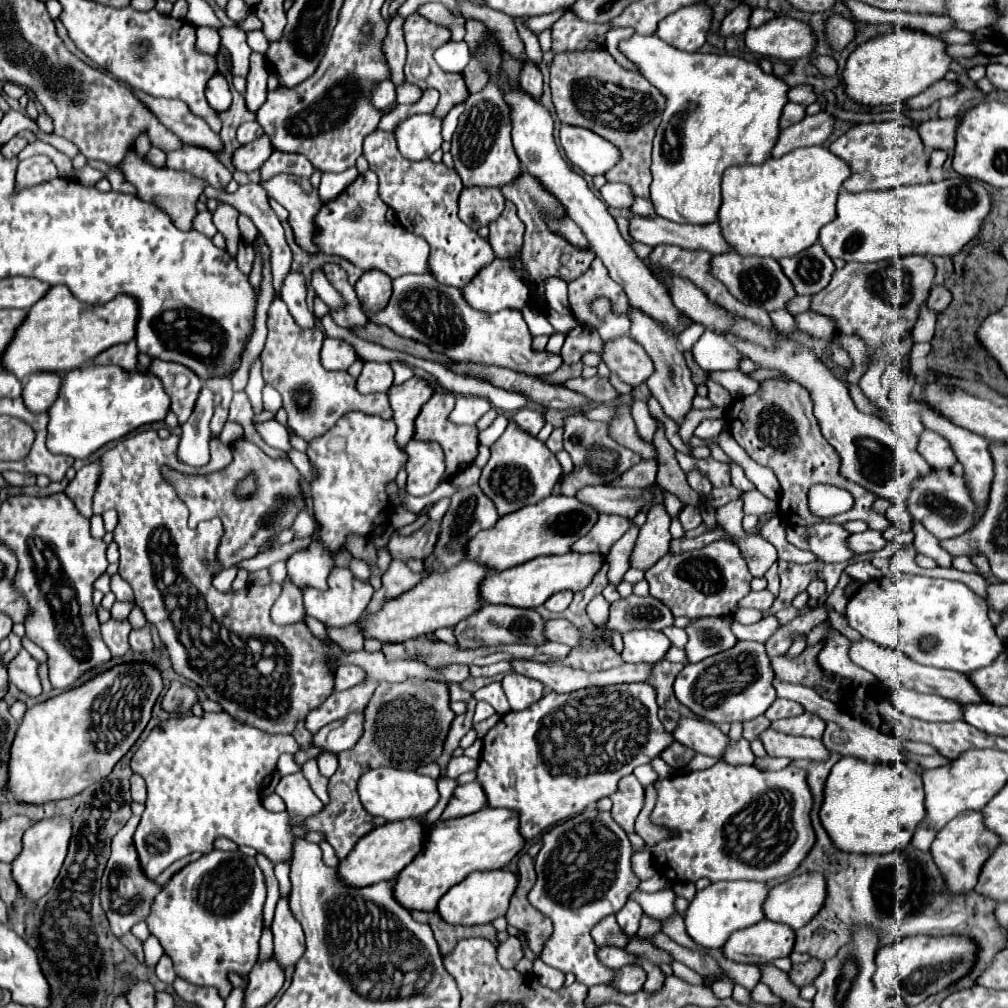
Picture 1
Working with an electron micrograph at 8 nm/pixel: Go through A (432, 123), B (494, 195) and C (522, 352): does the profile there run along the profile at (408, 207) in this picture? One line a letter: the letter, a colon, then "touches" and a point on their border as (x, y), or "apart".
A: touches (403, 154)
B: touches (458, 213)
C: touches (443, 283)

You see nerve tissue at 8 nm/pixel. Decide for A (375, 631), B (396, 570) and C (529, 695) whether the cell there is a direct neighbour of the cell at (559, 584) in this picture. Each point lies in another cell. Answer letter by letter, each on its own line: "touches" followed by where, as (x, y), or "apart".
A: touches (478, 587)
B: apart
C: apart

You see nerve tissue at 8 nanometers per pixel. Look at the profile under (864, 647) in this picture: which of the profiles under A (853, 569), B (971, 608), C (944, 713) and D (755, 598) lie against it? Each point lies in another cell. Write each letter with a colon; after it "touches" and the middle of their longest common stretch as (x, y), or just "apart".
A: apart
B: touches (913, 659)
C: touches (928, 693)
D: apart

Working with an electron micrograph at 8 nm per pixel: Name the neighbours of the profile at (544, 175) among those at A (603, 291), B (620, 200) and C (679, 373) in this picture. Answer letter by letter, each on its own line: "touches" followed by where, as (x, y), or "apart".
A: touches (613, 280)
B: touches (604, 202)
C: touches (653, 319)

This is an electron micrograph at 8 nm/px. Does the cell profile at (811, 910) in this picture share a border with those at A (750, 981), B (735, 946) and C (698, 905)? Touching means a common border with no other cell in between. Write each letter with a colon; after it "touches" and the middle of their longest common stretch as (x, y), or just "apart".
A: apart
B: touches (780, 923)
C: touches (763, 902)

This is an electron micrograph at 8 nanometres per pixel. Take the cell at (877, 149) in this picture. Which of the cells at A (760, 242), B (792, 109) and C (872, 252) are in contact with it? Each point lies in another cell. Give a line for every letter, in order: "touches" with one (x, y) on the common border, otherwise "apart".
A: touches (844, 160)
B: apart
C: touches (905, 184)

